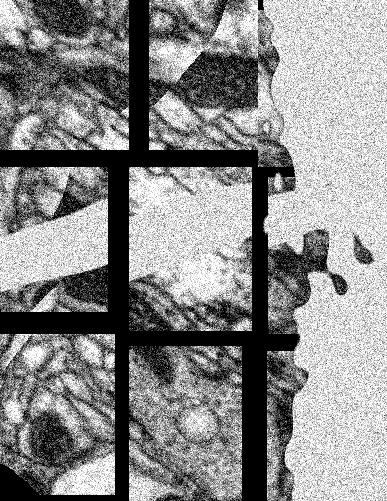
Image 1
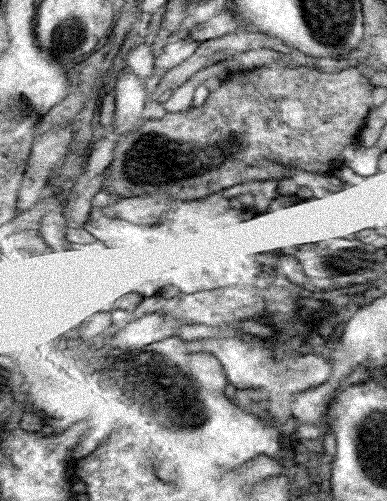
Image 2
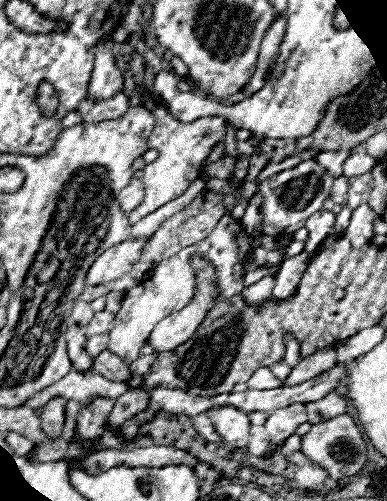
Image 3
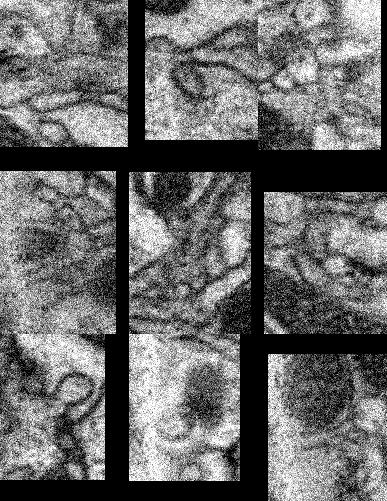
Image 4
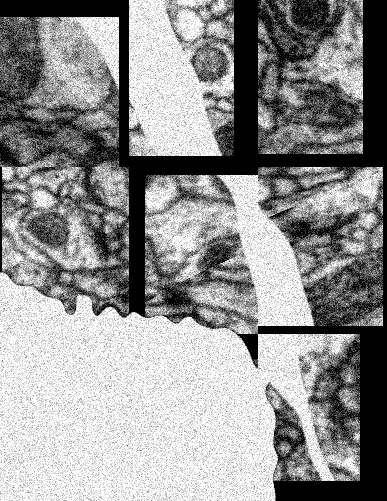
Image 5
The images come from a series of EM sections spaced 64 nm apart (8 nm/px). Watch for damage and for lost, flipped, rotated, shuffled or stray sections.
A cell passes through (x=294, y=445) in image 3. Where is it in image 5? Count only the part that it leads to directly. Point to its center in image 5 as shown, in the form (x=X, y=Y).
(x=221, y=5)

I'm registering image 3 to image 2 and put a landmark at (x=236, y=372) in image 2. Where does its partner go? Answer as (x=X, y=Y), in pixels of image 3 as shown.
(x=152, y=179)

